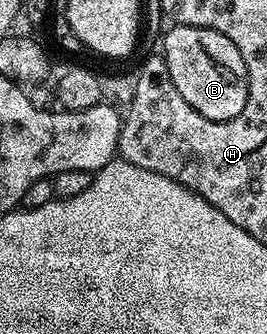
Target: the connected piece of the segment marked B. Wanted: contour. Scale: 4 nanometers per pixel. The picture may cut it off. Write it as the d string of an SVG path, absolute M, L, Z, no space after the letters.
M170 25L165 34L165 73L169 74L170 82L178 89L183 100L191 105L200 115L214 122L226 122L243 112L249 99L249 73L243 64L243 56L235 44L227 36L202 26Z

